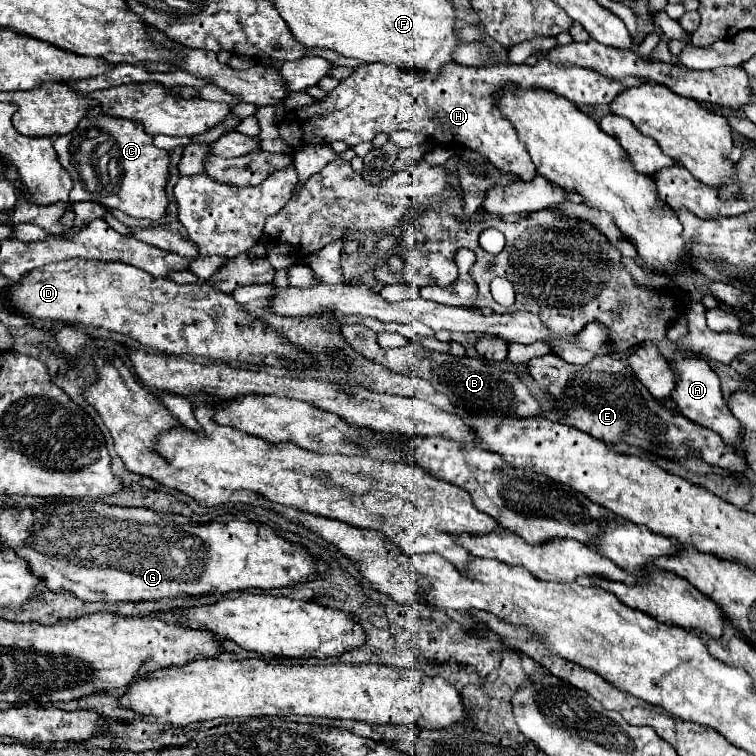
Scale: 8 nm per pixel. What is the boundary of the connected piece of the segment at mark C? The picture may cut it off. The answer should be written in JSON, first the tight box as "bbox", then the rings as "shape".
{"bbox":[53,114,169,222],"shape":[[[103,114],[87,116],[71,134],[55,138],[53,146],[59,164],[73,180],[73,188],[69,192],[71,202],[91,200],[151,222],[157,222],[167,214],[169,200],[165,186],[169,178],[169,152],[155,148],[153,138],[139,122],[107,118]]]}

